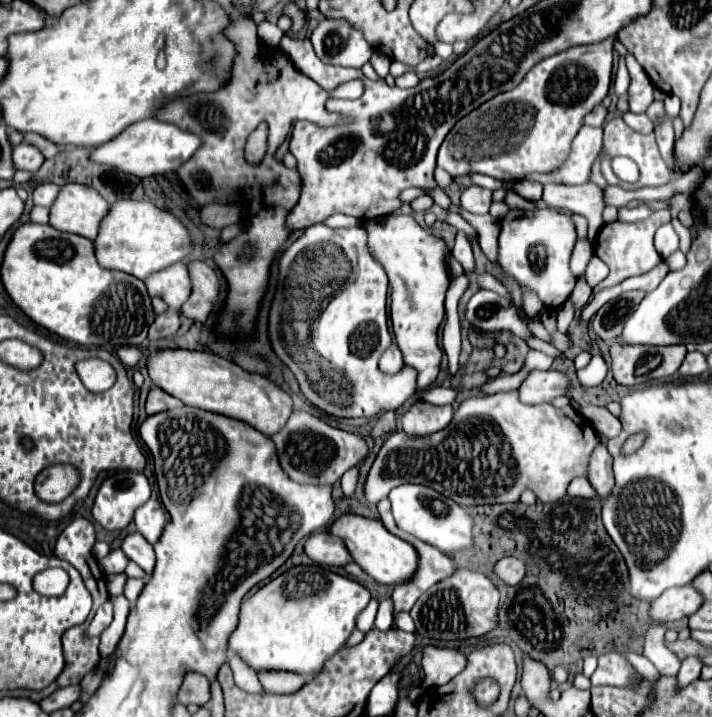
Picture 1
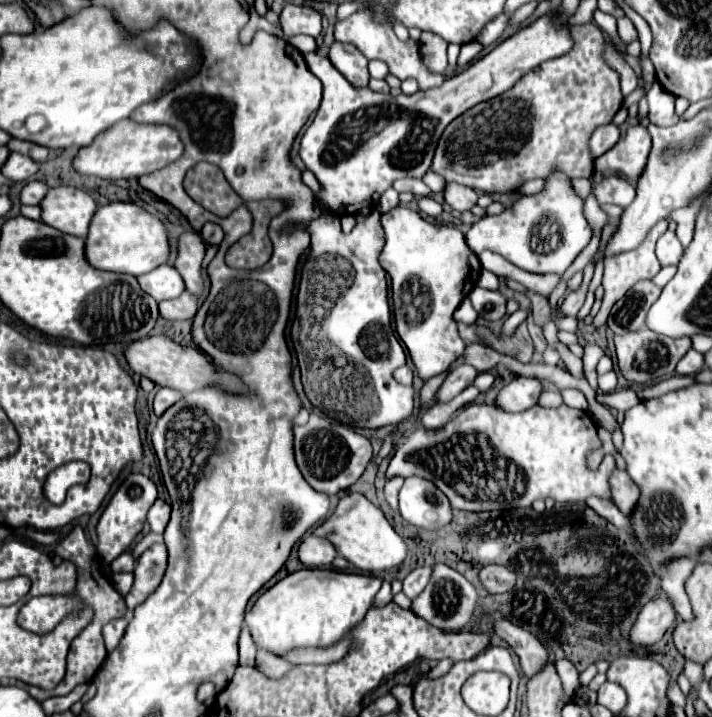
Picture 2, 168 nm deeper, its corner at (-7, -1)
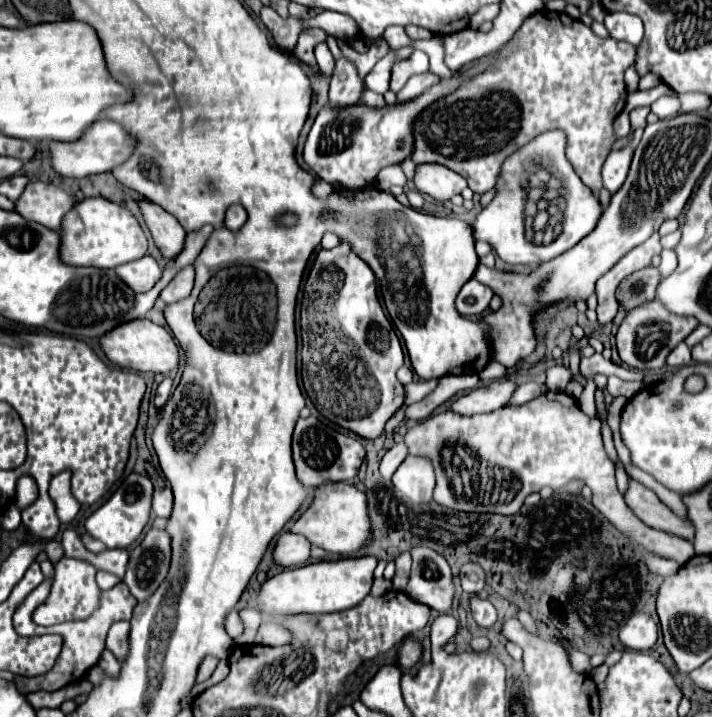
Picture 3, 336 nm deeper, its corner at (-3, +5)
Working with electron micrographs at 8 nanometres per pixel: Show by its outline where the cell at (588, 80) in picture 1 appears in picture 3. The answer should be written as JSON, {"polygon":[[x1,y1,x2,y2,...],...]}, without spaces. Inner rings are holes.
{"polygon":[[542,10,528,16,528,20,524,20,524,24,516,30,516,36,512,36,498,54,500,64,496,64,496,68,486,68,480,76,468,80,468,84,460,84,452,96,444,96,444,100,436,100,436,104,430,104,424,112,420,112,414,124,416,148,410,158,416,164,444,164,464,176,476,194,484,194,494,188,500,166,512,152,538,134,560,128,568,136,566,154,574,164,574,170,584,184,598,192,602,188,600,168,616,142,612,120,626,104,624,72,635,62,636,48,614,38,598,38,586,24,572,20,564,12]]}

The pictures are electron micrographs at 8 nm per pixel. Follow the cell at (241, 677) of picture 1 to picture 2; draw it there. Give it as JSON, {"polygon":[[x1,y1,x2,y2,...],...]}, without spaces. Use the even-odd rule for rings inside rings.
{"polygon":[[244,626,240,632,240,664,254,666,254,656,256,656,256,644,252,642,248,628]]}

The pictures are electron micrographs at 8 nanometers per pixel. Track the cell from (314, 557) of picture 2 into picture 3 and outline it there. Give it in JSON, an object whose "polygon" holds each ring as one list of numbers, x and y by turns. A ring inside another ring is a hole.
{"polygon":[[282,532,274,544,272,560,274,564,280,564,284,568,302,566,310,558,310,546,312,544,300,534]]}

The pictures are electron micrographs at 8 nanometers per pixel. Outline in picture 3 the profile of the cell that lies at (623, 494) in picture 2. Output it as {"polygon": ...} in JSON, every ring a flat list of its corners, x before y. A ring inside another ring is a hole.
{"polygon":[[630,480,630,488,624,494,626,504,630,506,630,510,648,526,668,532,668,534,676,534,684,540,694,540,694,528,690,520,684,520,680,516,676,516,666,504,660,502,660,498,646,488,644,484]]}

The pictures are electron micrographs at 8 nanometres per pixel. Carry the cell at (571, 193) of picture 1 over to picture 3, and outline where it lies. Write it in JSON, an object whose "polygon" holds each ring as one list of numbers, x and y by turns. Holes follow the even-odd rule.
{"polygon":[[643,129,634,130,632,142,622,150,610,152,610,156,606,158,606,164,602,168,602,180,604,180,604,188,608,188,612,194,624,184,624,180,628,176,630,162,632,162,632,152,636,150,642,135]]}

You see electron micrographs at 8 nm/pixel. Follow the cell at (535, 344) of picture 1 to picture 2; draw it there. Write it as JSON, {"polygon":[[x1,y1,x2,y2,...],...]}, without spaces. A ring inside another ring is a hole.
{"polygon":[[586,344,584,346,584,355,582,357,584,371,586,379,588,380,589,385,594,389,598,389,597,374,595,368,601,359,604,356,604,351,597,345]]}

